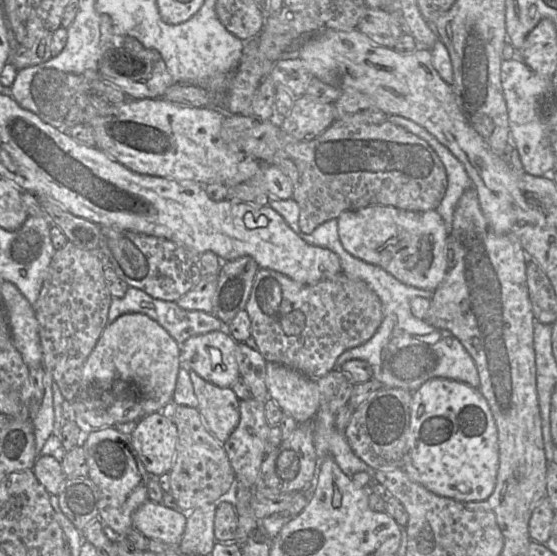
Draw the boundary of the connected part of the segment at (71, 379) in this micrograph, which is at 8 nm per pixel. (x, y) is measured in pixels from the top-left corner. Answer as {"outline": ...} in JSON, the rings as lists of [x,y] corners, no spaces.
{"outline":[[[69,241],[54,252],[34,304],[34,313],[38,322],[42,367],[51,374],[68,402],[81,391],[82,369],[108,324],[111,299],[98,252],[83,250]]]}

